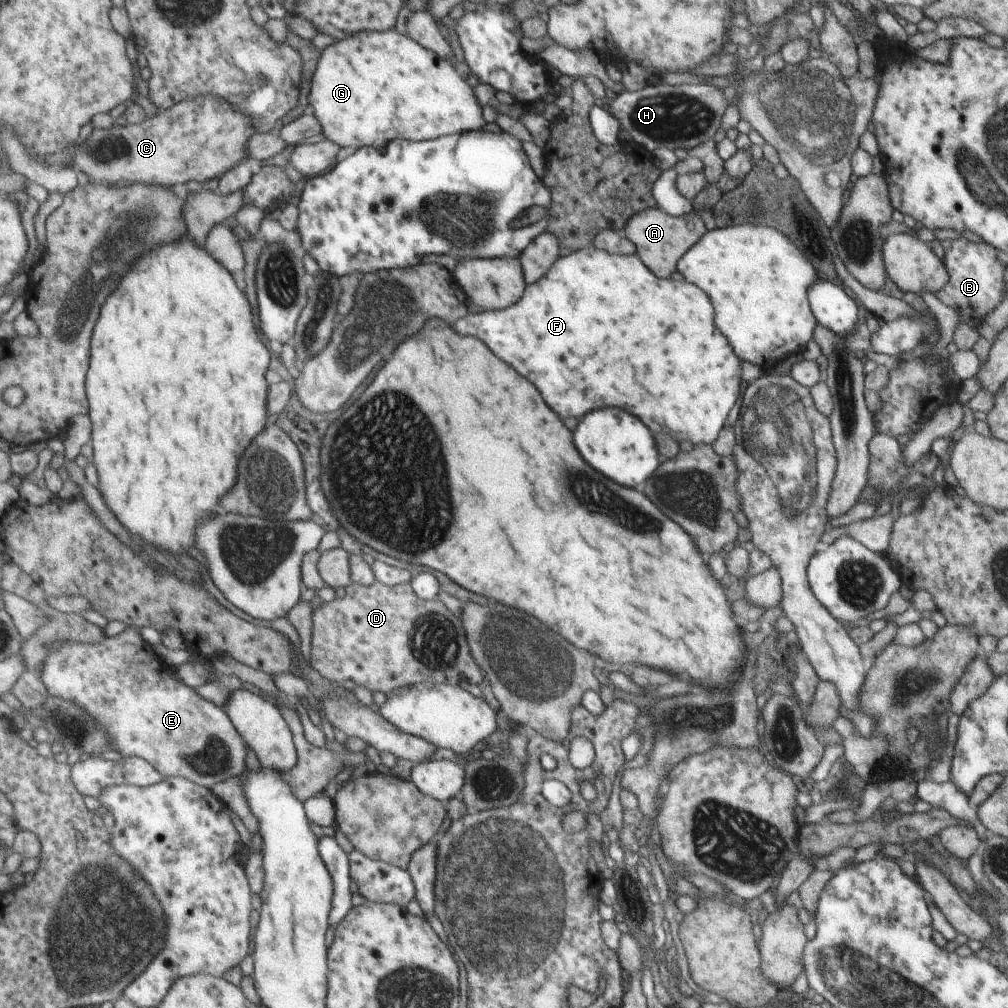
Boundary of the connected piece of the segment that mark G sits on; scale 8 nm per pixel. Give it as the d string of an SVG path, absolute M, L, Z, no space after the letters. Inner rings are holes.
M394 29L381 32L363 30L324 48L313 75L309 105L323 126L322 137L341 144L343 148L383 148L391 138L409 142L435 140L447 135L479 131L483 124L479 104L475 96L469 94L469 86L463 78L459 78L447 61L437 58L433 51Z

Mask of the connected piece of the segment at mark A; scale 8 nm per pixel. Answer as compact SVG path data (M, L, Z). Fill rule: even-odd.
M657 206L641 210L624 226L622 233L636 248L636 254L649 271L657 278L670 279L681 257L706 233L705 226L697 213L692 210L687 214L673 217L665 214Z

